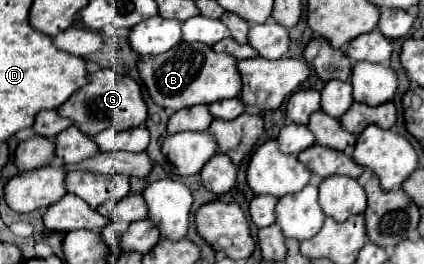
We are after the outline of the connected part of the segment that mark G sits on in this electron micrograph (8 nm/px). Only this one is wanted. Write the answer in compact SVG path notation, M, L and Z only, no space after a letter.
M101 68L89 74L89 82L81 86L65 104L61 104L57 108L57 114L73 120L73 124L77 124L83 134L93 138L107 126L113 126L115 130L129 130L141 126L147 118L147 106L143 102L141 88L133 78L119 76L111 68Z

